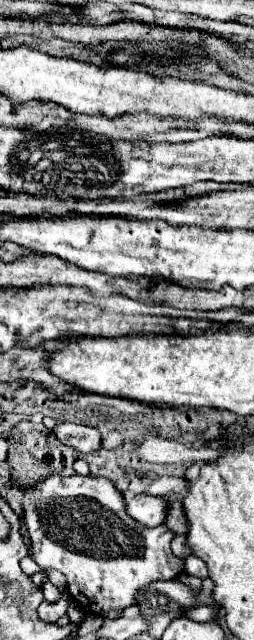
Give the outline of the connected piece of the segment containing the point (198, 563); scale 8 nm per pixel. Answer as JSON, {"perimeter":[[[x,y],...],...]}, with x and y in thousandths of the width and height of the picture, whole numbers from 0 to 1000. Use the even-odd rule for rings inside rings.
{"perimeter":[[[764,866],[732,872],[732,894],[756,897],[756,900],[772,900],[772,903],[811,903],[819,900],[811,881],[780,869],[764,869]]]}

